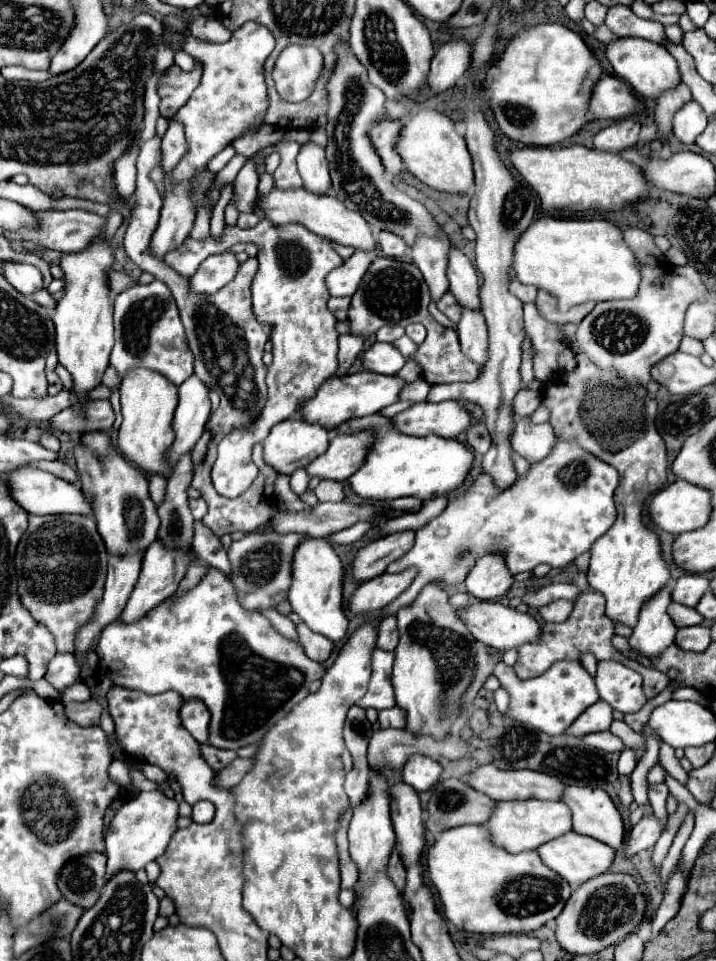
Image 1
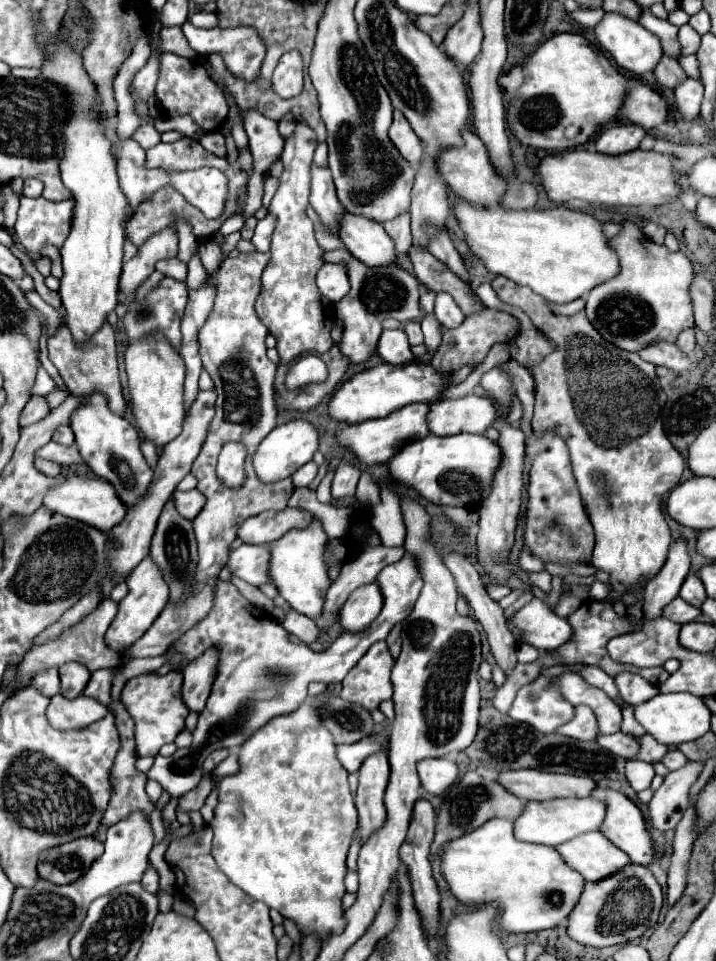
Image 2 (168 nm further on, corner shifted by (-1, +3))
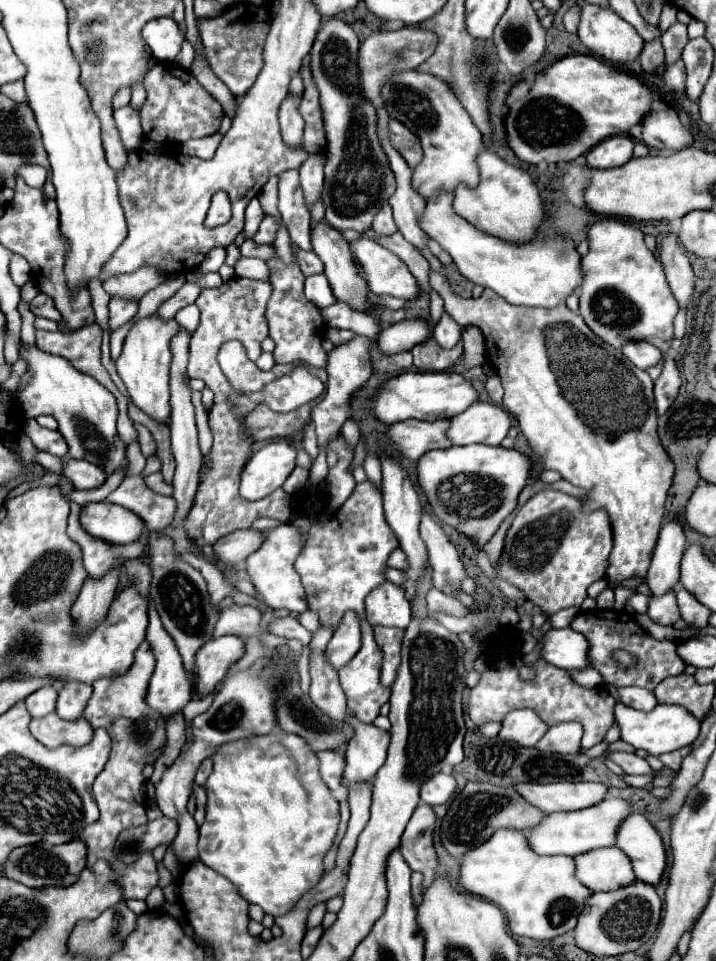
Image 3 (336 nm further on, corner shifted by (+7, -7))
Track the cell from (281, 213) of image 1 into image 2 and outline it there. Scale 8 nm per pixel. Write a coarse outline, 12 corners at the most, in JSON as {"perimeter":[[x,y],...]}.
{"perimeter":[[345,214],[339,238],[365,266],[395,264],[391,236],[375,220]]}

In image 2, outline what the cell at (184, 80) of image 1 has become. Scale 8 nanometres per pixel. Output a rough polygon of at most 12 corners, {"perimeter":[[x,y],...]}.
{"perimeter":[[159,56],[155,98],[205,132],[225,124],[223,92],[197,60]]}

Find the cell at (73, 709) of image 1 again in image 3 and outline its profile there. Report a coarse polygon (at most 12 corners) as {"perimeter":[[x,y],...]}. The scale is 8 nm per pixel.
{"perimeter":[[55,712],[31,720],[31,734],[47,748],[83,746],[93,738],[85,718]]}

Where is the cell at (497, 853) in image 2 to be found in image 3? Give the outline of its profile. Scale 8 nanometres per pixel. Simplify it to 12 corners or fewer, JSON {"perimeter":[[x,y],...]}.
{"perimeter":[[497,830],[461,858],[465,892],[515,936],[575,928],[589,890],[571,856]]}

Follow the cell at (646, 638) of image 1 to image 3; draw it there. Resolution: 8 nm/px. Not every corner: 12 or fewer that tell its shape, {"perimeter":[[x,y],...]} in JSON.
{"perimeter":[[665,520],[647,574],[653,596],[679,586],[685,534]]}

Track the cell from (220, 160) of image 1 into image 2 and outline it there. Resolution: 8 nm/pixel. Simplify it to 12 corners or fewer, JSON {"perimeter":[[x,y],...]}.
{"perimeter":[[219,130],[199,138],[205,150],[215,156],[227,154],[225,138]]}

